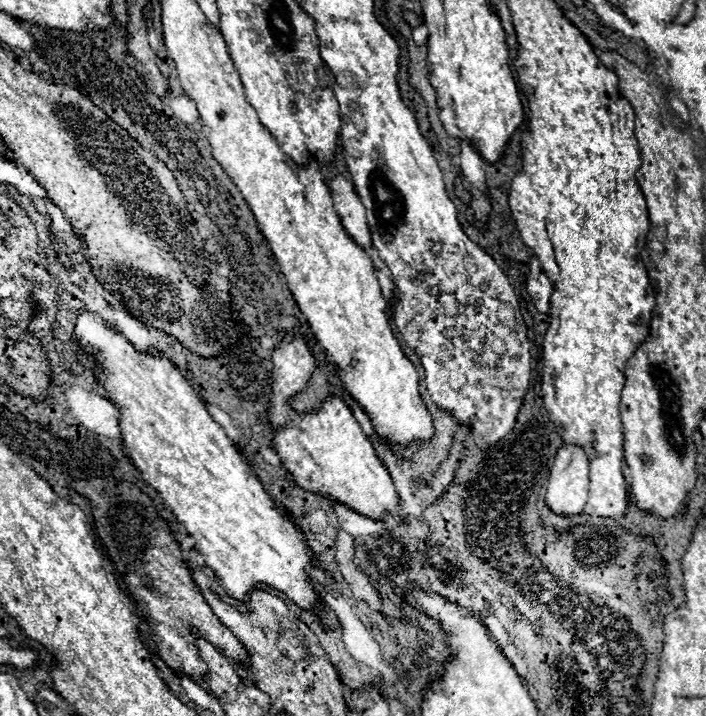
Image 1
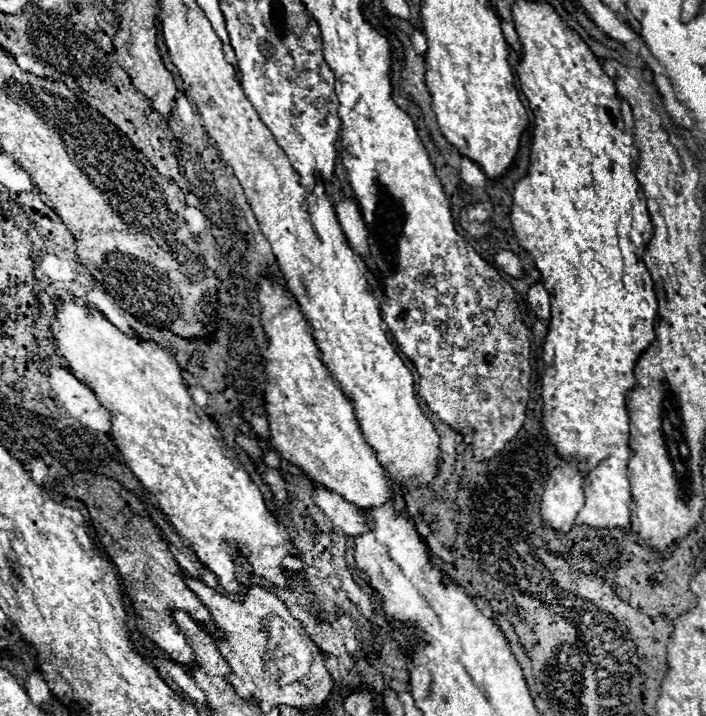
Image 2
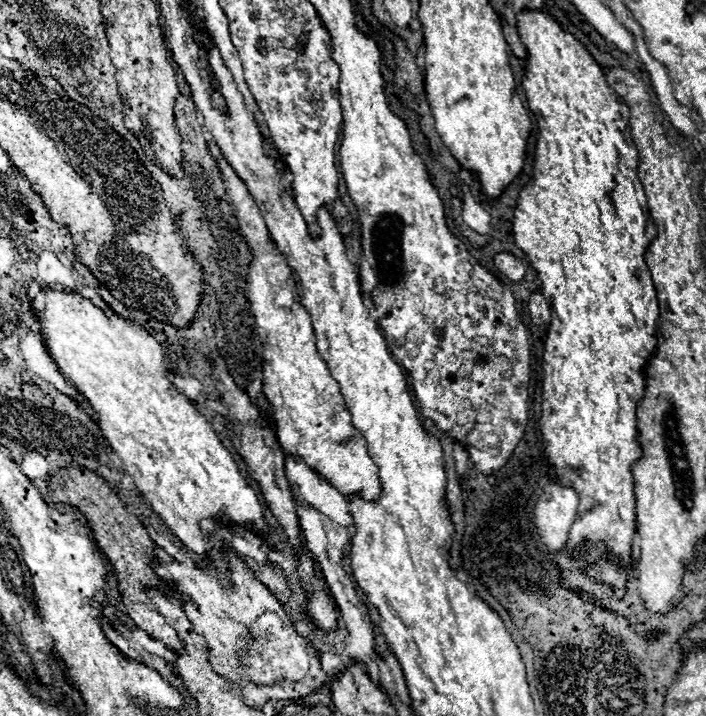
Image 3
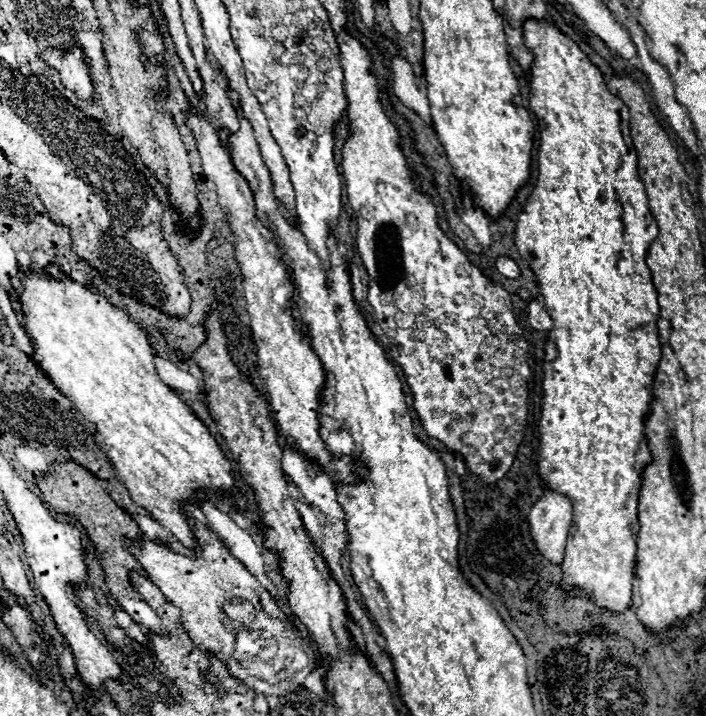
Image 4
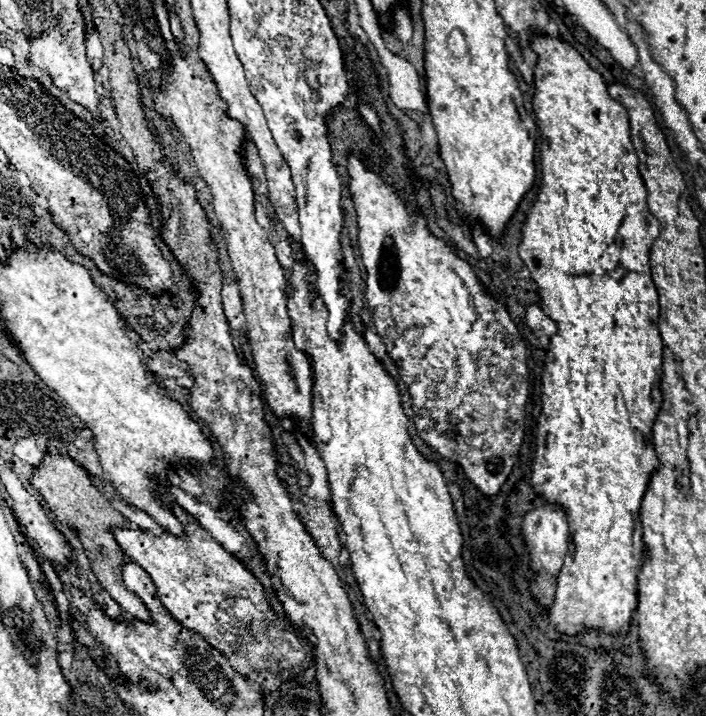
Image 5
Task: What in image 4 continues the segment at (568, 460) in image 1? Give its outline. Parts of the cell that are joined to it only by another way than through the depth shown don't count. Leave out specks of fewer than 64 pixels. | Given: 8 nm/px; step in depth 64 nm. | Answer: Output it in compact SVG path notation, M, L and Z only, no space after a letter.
M550 490L528 512L532 542L552 564L562 564L568 532L572 526L572 504L566 496Z

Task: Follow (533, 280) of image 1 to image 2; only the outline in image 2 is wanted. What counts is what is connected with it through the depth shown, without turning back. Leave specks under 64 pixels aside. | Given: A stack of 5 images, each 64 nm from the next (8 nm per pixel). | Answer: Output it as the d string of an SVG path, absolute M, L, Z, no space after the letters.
M542 282L534 284L530 290L528 290L528 304L530 304L530 310L538 316L538 320L544 320L544 318L550 318L550 302L548 302L548 292L544 288Z

